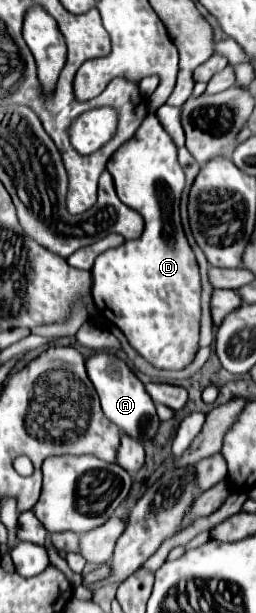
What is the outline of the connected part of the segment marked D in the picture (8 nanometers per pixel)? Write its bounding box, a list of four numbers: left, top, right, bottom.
[91,113,201,369]

